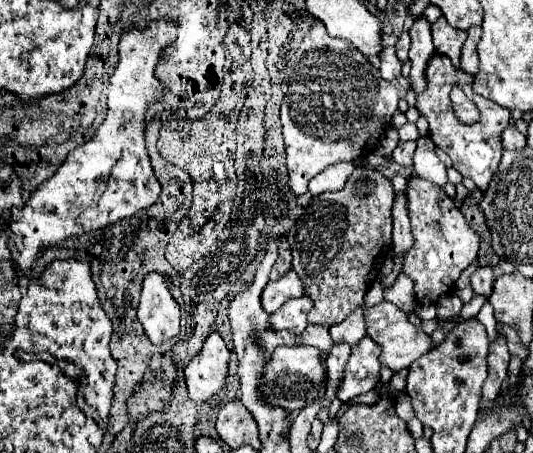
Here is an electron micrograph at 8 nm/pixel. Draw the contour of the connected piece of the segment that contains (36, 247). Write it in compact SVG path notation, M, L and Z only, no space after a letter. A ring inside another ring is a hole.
M165 19L151 23L147 31L129 31L121 37L119 65L109 79L109 111L103 125L91 141L71 151L61 169L25 203L33 213L27 213L25 231L17 231L17 247L27 267L37 261L41 247L59 243L69 235L101 229L117 219L131 217L157 201L161 185L151 169L145 149L143 113L151 101L159 99L161 83L155 79L153 69L161 49L175 37L177 25Z

